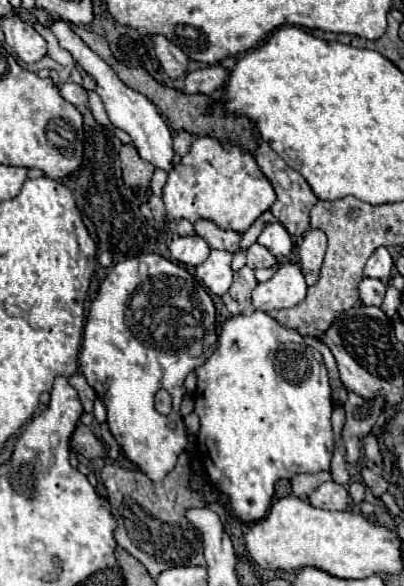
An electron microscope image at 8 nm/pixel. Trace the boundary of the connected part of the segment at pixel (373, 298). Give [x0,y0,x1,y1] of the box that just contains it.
[358,277,386,307]

